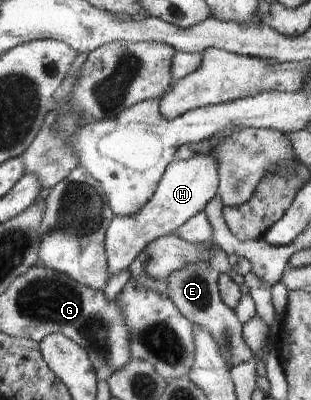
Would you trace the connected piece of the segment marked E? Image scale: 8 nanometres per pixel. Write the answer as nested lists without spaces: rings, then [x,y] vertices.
[[[214,245],[213,252],[207,262],[196,262],[185,266],[183,269],[173,272],[165,280],[167,297],[172,301],[172,304],[176,305],[176,308],[184,315],[185,319],[188,319],[192,324],[204,327],[216,339],[221,347],[222,358],[230,367],[254,359],[253,352],[243,341],[242,323],[236,318],[234,311],[222,302],[219,295],[218,277],[222,273],[231,274],[232,271],[229,255],[220,247]]]

